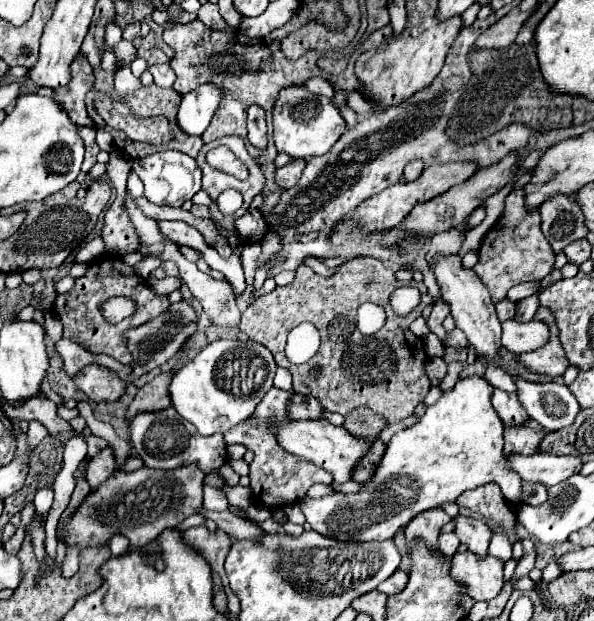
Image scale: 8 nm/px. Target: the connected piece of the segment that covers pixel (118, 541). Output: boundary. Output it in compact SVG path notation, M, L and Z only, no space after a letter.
M115 534L111 541L110 541L110 550L112 553L112 556L117 557L120 556L121 554L124 554L129 550L130 548L130 543L128 539L121 535L121 534Z

